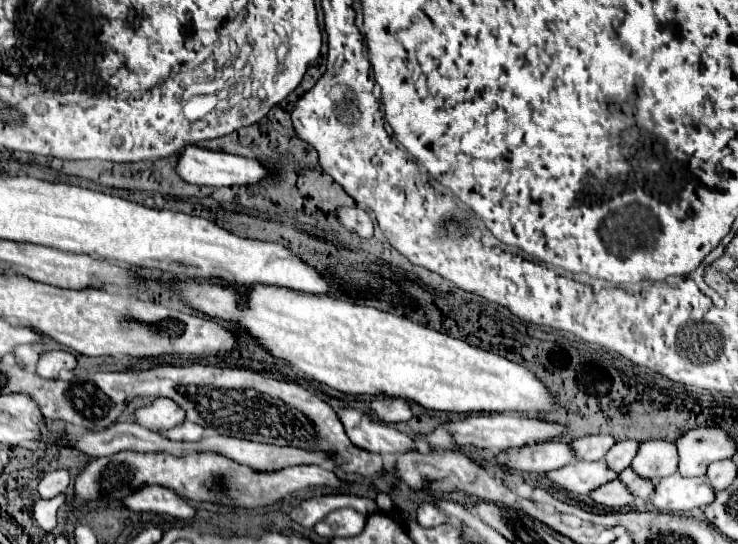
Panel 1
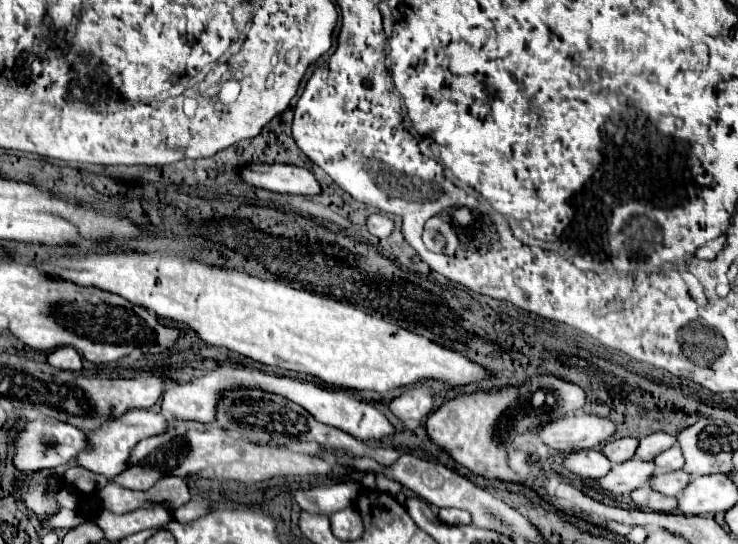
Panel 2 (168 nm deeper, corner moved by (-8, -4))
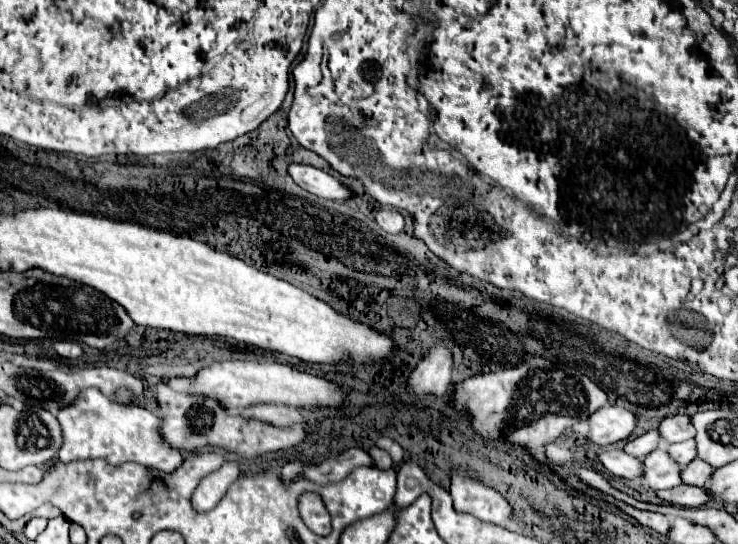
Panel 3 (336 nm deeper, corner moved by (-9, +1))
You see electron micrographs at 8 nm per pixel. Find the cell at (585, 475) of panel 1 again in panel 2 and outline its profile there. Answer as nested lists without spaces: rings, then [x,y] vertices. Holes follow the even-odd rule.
[[[632,457],[620,465],[614,465],[612,473],[598,479],[598,483],[610,493],[632,493],[634,489],[650,485],[656,469],[658,467],[654,461],[642,461]]]

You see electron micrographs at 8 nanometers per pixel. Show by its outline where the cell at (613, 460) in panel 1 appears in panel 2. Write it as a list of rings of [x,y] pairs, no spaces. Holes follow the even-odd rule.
[[[662,431],[652,433],[652,435],[648,435],[648,437],[644,437],[644,439],[640,441],[640,445],[638,445],[638,449],[636,449],[636,457],[644,459],[644,461],[652,461],[652,459],[658,457],[662,451],[670,449],[672,445],[676,445],[676,441],[678,441],[678,439],[676,439],[674,435],[670,435],[670,433],[662,433]]]

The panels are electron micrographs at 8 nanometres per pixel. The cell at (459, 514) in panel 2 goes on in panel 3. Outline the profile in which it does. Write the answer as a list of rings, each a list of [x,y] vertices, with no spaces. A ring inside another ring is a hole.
[[[463,470],[453,472],[449,492],[455,510],[461,514],[471,514],[479,520],[493,522],[499,526],[505,526],[507,518],[511,518],[511,504],[497,490],[469,478]]]

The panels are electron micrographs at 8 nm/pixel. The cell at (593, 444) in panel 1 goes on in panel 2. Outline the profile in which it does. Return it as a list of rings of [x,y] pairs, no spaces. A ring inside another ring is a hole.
[[[626,437],[626,439],[616,439],[616,441],[610,441],[602,447],[602,453],[612,461],[612,463],[622,463],[622,461],[628,461],[634,457],[636,453],[636,447],[638,447],[638,439],[632,439],[632,437]]]

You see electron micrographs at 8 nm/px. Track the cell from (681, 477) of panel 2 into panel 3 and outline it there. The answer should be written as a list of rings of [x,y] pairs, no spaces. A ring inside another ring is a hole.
[[[695,458],[689,466],[685,466],[681,470],[681,480],[683,480],[683,484],[689,484],[689,486],[703,486],[709,480],[711,470],[713,468],[709,464],[705,464],[703,460]]]

